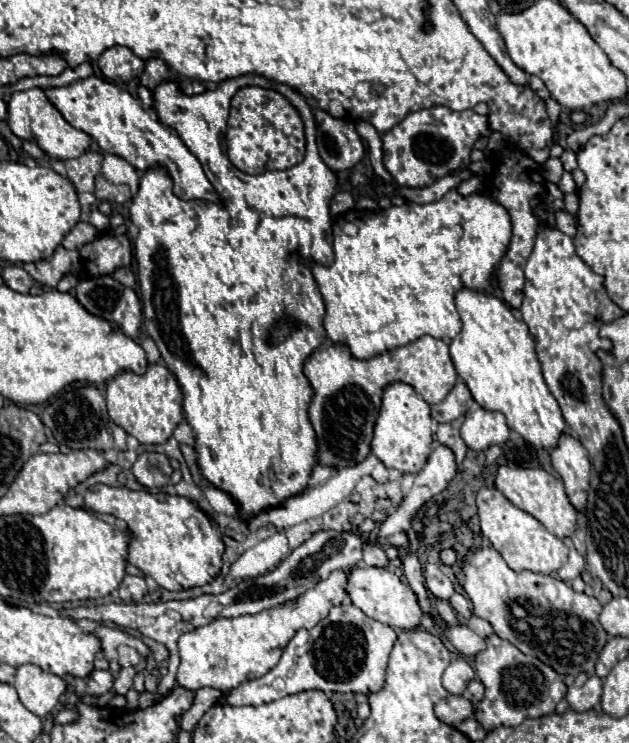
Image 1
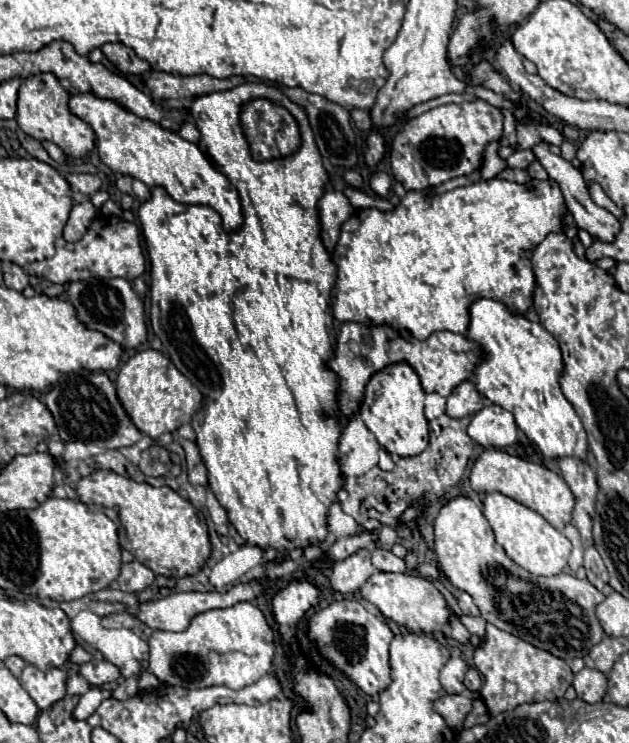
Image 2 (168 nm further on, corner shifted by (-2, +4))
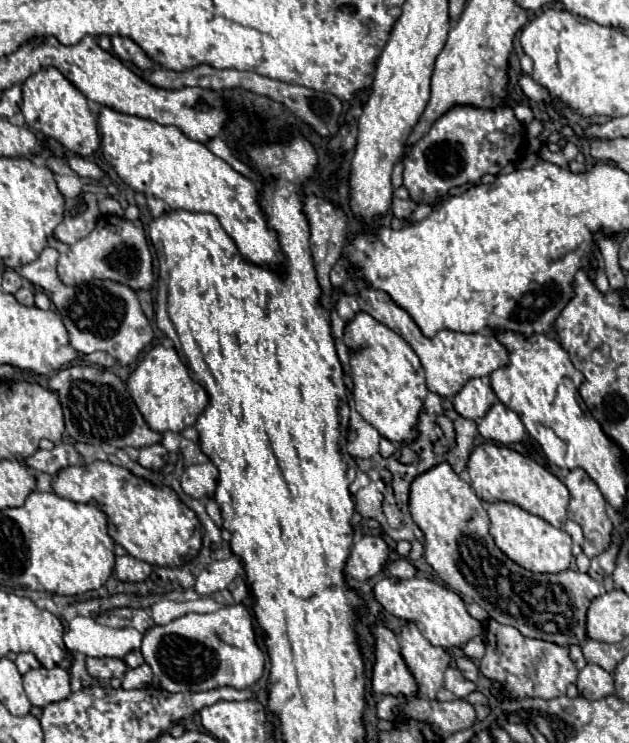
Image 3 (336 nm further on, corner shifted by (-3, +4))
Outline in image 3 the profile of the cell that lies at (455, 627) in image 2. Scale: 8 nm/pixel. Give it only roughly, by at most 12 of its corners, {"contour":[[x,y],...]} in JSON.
{"contour":[[481,636],[463,646],[469,658],[481,660],[485,654],[485,640]]}

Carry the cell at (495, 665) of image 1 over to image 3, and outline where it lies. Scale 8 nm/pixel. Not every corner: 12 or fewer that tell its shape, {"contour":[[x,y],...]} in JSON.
{"contour":[[489,620],[481,674],[511,698],[577,680],[565,646]]}

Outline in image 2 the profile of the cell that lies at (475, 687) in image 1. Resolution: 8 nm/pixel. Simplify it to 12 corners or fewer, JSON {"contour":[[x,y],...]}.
{"contour":[[474,666],[468,670],[464,686],[472,694],[480,690],[482,678]]}

